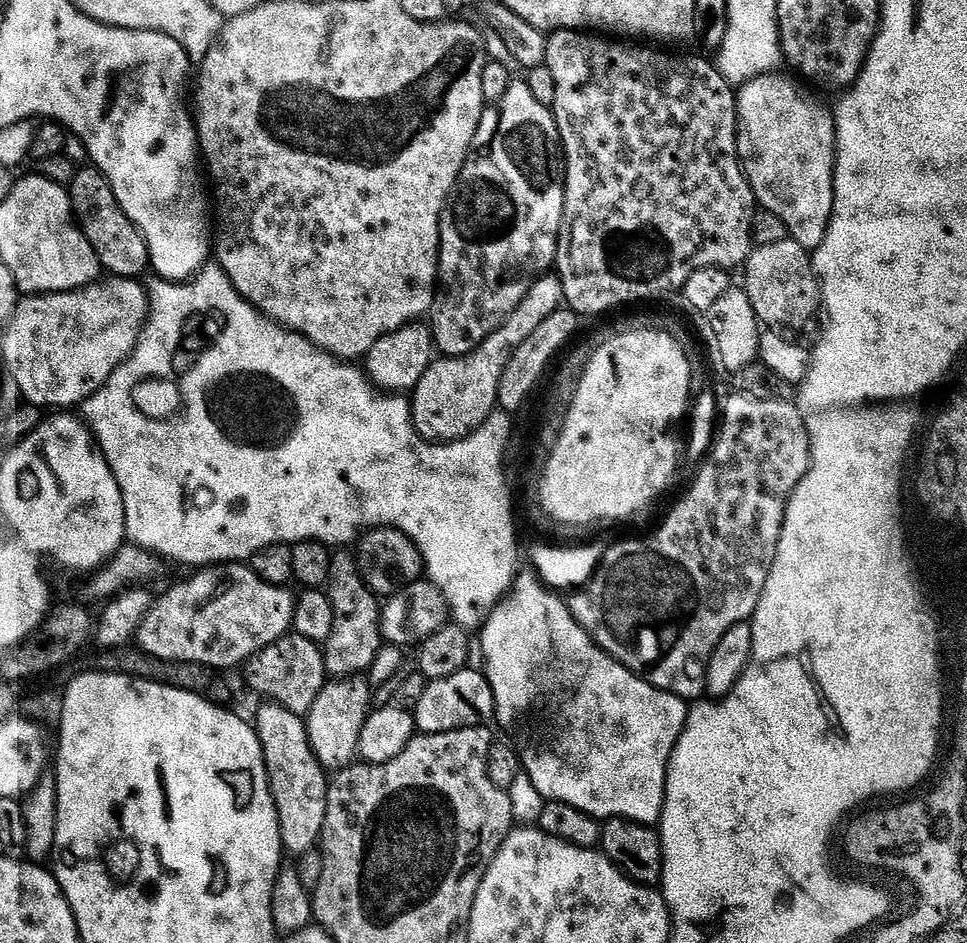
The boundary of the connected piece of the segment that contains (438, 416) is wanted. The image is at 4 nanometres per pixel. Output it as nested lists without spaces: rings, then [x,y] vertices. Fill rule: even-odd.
[[[545,274],[532,283],[526,298],[522,298],[518,310],[514,310],[514,314],[510,314],[508,321],[494,334],[490,334],[490,338],[483,340],[473,352],[465,356],[433,359],[431,366],[426,370],[426,374],[422,374],[422,378],[410,393],[412,425],[416,427],[416,431],[426,440],[451,442],[463,440],[464,437],[475,432],[477,428],[485,427],[497,407],[498,382],[502,382],[502,374],[506,370],[514,350],[518,346],[522,346],[522,342],[526,342],[526,338],[530,338],[530,334],[534,334],[534,330],[538,330],[538,326],[542,326],[542,322],[546,322],[546,318],[550,318],[550,314],[558,311],[563,304],[564,291],[559,275]]]

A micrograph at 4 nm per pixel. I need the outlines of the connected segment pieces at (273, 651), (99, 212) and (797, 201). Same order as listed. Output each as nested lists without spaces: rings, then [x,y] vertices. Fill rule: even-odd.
[[[297,634],[284,636],[266,646],[256,656],[251,656],[243,665],[243,672],[250,691],[264,696],[260,698],[265,701],[280,704],[301,718],[307,717],[314,706],[314,698],[318,698],[326,683],[321,645]]]
[[[94,166],[81,167],[76,173],[70,189],[72,211],[76,222],[84,231],[84,236],[94,246],[94,254],[100,260],[105,273],[116,278],[140,278],[150,268],[148,243],[143,234],[130,222],[122,210],[110,182]]]
[[[769,74],[759,76],[750,82],[739,85],[736,92],[736,153],[740,156],[740,163],[744,170],[744,176],[752,188],[752,193],[756,196],[757,205],[765,212],[778,214],[788,227],[788,235],[798,242],[798,246],[814,250],[822,246],[826,238],[826,230],[830,226],[830,218],[834,210],[834,174],[836,173],[836,118],[831,107],[819,104],[812,96],[807,96],[794,81],[788,76],[781,74]]]

